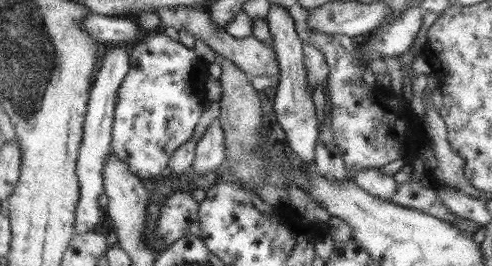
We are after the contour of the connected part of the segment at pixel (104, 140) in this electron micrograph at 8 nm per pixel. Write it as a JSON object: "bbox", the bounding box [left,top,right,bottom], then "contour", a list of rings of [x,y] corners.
{"bbox":[73,45,128,234],"contour":[[[119,45],[116,48],[101,49],[100,68],[96,73],[95,80],[89,86],[89,97],[83,121],[83,133],[75,162],[75,173],[78,181],[78,201],[74,212],[73,228],[75,234],[90,232],[98,221],[102,210],[98,206],[98,197],[103,191],[102,168],[106,157],[111,153],[111,125],[113,120],[116,92],[123,75],[128,69],[126,47]]]}

